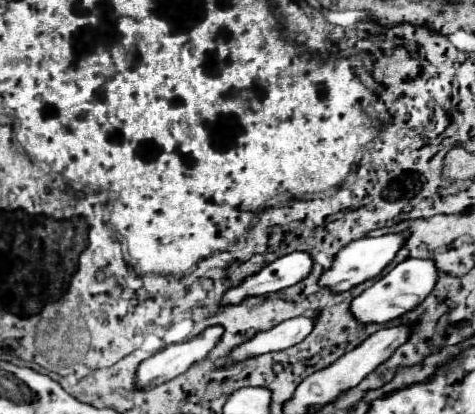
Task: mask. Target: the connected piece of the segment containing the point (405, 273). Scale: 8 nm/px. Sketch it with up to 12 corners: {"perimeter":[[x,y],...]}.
{"perimeter":[[406,259],[352,301],[360,323],[388,323],[432,293],[432,259]]}

